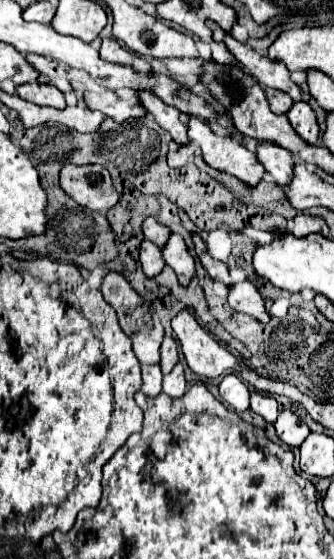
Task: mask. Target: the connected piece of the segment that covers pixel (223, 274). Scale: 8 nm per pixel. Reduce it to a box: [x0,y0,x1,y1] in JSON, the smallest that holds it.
[191,232,231,284]

